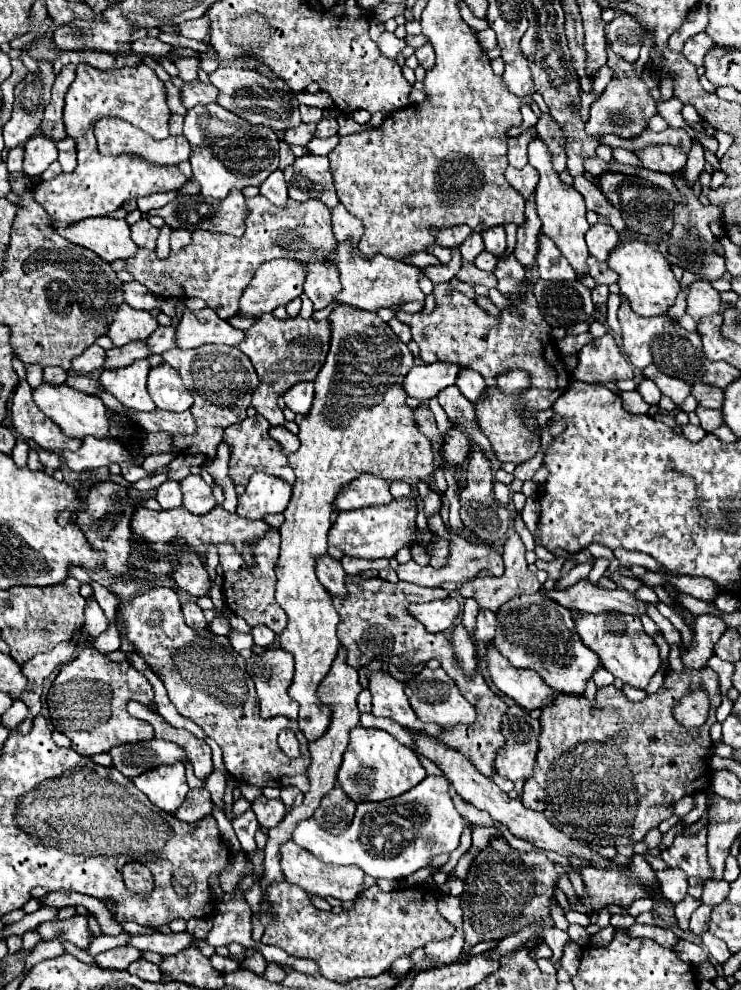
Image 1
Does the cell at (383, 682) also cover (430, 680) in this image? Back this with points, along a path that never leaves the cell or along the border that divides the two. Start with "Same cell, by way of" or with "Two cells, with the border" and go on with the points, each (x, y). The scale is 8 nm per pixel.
Two cells, with the border (406, 682), (406, 694), (409, 703), (413, 708), (413, 711), (417, 714), (418, 720), (421, 720), (423, 723), (436, 723), (437, 725), (442, 726)

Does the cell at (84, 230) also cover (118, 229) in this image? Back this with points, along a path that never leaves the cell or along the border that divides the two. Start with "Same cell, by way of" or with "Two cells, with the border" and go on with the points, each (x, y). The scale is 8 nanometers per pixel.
Same cell, by way of (101, 235)

